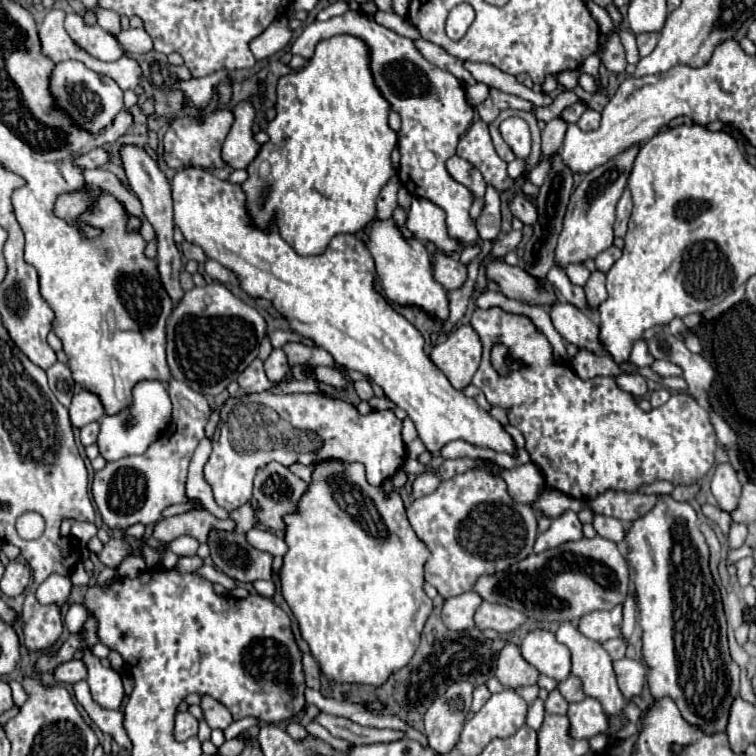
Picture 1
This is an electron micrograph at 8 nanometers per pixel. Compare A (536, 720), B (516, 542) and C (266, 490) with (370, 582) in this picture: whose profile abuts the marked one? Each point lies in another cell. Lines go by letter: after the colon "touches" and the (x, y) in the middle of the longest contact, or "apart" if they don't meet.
A: apart
B: touches (420, 541)
C: touches (295, 511)

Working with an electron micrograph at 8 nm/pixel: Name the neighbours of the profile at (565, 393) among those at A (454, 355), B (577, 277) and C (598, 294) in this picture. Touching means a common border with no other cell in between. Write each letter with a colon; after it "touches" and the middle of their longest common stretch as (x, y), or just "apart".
A: touches (481, 349)
B: apart
C: apart

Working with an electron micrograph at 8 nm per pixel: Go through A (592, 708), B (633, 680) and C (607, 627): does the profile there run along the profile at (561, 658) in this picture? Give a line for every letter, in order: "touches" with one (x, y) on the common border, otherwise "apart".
A: apart
B: apart
C: apart

